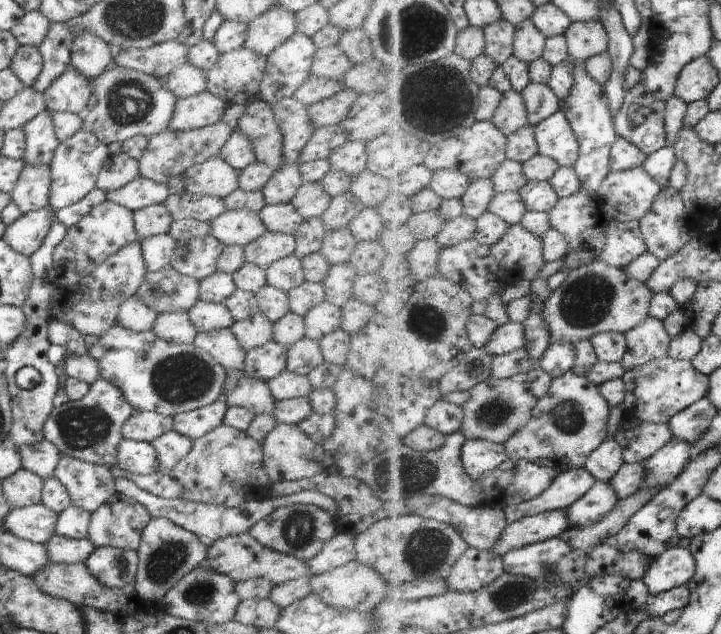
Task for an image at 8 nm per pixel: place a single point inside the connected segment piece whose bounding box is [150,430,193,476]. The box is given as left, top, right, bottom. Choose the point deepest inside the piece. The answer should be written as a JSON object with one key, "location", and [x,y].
{"location":[171,447]}

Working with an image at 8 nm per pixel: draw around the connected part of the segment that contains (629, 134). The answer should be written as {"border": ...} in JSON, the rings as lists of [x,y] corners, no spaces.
{"border":[[[642,83],[629,91],[622,110],[615,115],[615,125],[620,137],[633,142],[650,156],[668,145],[667,102],[657,99]]]}

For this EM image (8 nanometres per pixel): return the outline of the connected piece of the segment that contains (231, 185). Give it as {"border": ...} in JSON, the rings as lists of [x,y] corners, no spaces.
{"border":[[[218,156],[191,166],[172,180],[172,186],[176,184],[186,192],[214,194],[216,198],[224,199],[239,188],[238,178],[239,171]]]}

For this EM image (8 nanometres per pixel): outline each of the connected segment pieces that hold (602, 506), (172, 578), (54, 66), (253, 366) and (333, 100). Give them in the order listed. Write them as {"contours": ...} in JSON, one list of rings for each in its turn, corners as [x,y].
{"contours":[[[[600,482],[592,490],[581,498],[568,511],[570,528],[588,528],[592,524],[602,522],[607,514],[612,514],[619,505],[620,495],[616,488],[607,482]]],[[[152,518],[142,531],[142,542],[138,546],[138,566],[134,580],[136,592],[145,601],[160,604],[166,593],[176,586],[180,578],[194,570],[206,559],[208,547],[190,531],[176,526],[165,518]]],[[[51,23],[42,44],[37,46],[44,64],[40,76],[32,84],[36,92],[46,92],[48,86],[68,70],[71,62],[70,47],[74,37],[72,30],[64,28],[64,23]]],[[[272,340],[250,350],[244,360],[243,372],[260,382],[268,382],[280,376],[286,370],[287,348]]],[[[343,87],[338,94],[308,106],[306,112],[315,128],[340,125],[340,122],[348,116],[350,108],[357,105],[357,97],[359,97],[357,92]]]]}

